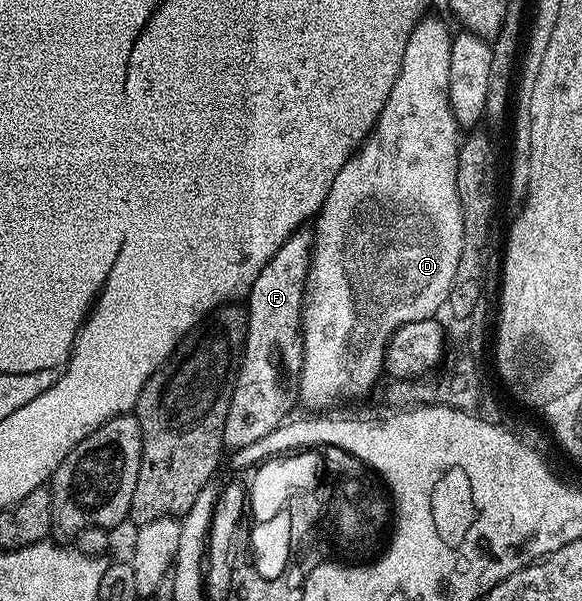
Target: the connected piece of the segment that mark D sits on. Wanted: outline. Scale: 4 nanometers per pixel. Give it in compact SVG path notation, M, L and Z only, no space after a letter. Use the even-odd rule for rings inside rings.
M409 39L413 42L411 47L403 49L403 65L399 69L399 77L395 77L395 85L391 85L391 93L387 93L387 101L383 105L383 109L377 118L377 126L370 131L364 143L360 144L349 155L343 169L339 169L339 173L328 184L327 190L324 192L321 200L321 210L315 216L315 230L313 231L313 253L307 278L305 281L305 302L301 309L301 322L299 330L301 332L301 378L299 380L299 399L306 403L309 407L325 407L328 403L333 403L336 399L357 399L360 395L365 395L377 383L377 378L383 375L383 368L385 365L385 345L388 343L390 337L398 331L403 325L407 325L411 321L423 321L424 319L432 319L438 313L437 310L446 306L449 290L451 289L451 281L455 277L455 269L459 269L459 253L463 249L463 213L459 205L459 193L457 192L457 148L459 146L459 128L455 117L451 113L451 105L449 104L449 94L447 93L447 72L451 69L451 45L450 39Z

